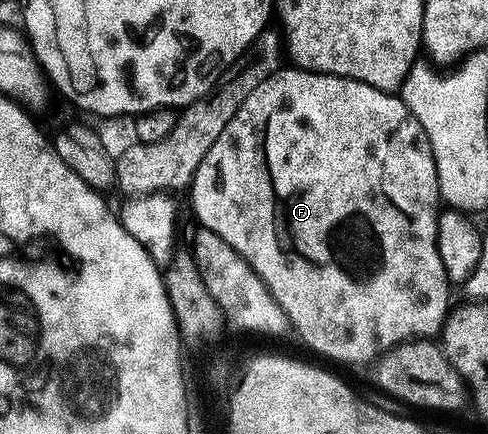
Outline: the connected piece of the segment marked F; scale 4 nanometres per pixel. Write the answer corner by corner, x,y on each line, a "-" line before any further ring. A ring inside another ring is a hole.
296,66
282,67
281,71
271,74
267,82
259,82
259,86
247,94
235,118
227,122
215,146
207,150
207,158
199,162
199,170
193,175
192,192
193,212
198,220
196,223
219,234
227,246
231,246
247,261
283,310
291,328
301,335
307,347
314,348
319,355
330,356
341,364
369,364
376,356
384,357
406,342
420,342
436,337
436,332
438,335
444,329
445,317
451,311
451,285
443,270
443,258
439,258
437,245
439,193
435,158
423,126
419,126
409,107
401,101
400,95
375,90
375,86
367,86
342,76
309,72
306,68

